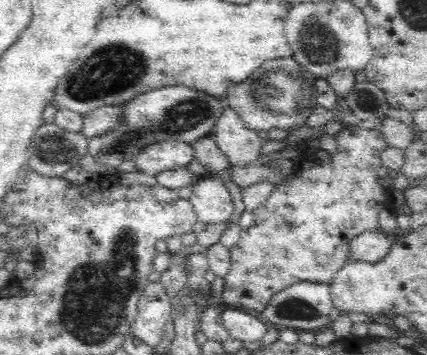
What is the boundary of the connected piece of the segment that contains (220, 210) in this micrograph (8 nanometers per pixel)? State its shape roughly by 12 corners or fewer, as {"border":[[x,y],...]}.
{"border":[[195,181],[190,203],[205,225],[229,222],[234,205],[225,183]]}

